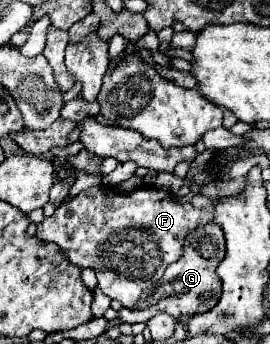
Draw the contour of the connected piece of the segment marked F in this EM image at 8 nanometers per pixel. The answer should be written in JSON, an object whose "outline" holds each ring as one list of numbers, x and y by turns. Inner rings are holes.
{"outline":[[95,186,79,192,73,200,61,204,53,216,37,224,35,236,43,244,49,242,57,244,73,266,79,266,81,270,83,268,95,270,97,286,101,288,101,292,111,300,119,300,125,308,133,308,143,294,145,282,159,282,159,274,163,274,165,268,181,256,183,238,189,232,193,232,195,226,203,226,211,218,213,218,213,208,195,208,189,202,181,204,175,198,171,198,169,192,159,188,143,186,131,192,119,192,115,188],[129,248,135,248,133,258,129,254]]}

